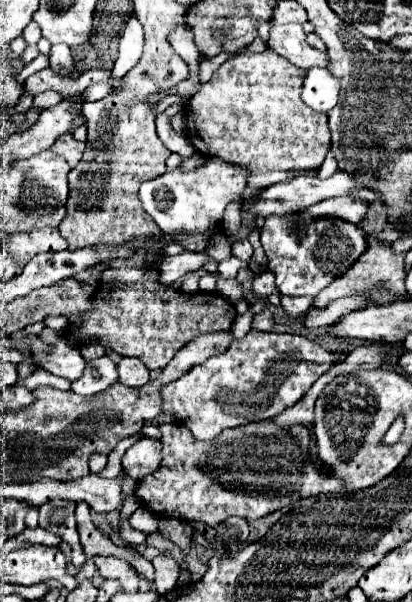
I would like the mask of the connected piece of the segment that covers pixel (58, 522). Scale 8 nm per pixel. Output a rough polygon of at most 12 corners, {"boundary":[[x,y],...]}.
{"boundary":[[76,502],[42,504],[40,528],[72,546],[72,566],[86,560],[78,542]]}

